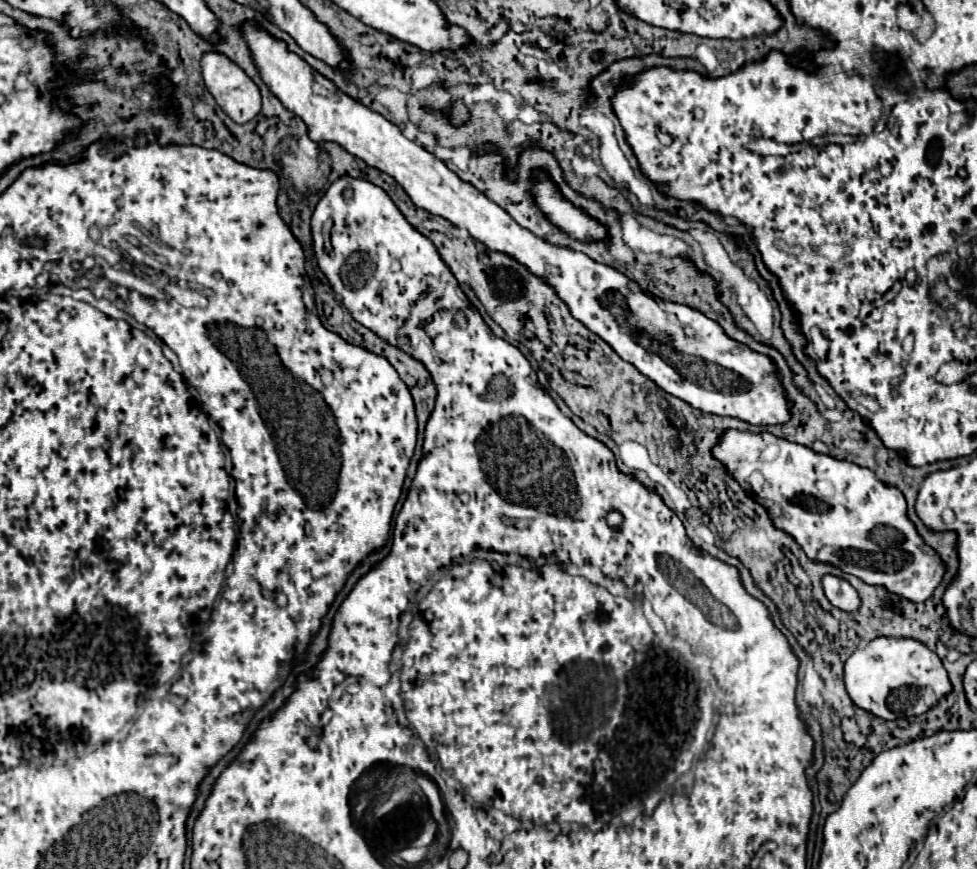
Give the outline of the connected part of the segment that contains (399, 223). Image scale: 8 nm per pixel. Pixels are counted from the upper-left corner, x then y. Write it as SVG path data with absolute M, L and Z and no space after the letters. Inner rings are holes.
M340 177L336 179L328 191L318 201L314 215L312 215L312 239L314 239L314 253L320 271L326 275L330 287L336 295L342 297L350 315L370 331L374 331L380 339L388 341L390 345L398 347L396 331L400 321L408 315L408 309L414 301L424 293L428 287L428 275L434 275L442 281L448 281L456 287L450 269L440 259L434 243L420 235L400 213L388 193L376 187L370 181L354 179L354 177Z

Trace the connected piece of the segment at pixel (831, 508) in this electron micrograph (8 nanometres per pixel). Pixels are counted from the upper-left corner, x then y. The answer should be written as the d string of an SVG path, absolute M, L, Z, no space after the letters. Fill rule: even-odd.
M730 429L722 435L720 443L712 449L712 453L716 459L720 459L726 465L728 473L744 489L752 489L752 495L758 503L764 505L766 501L772 503L770 515L776 527L790 533L810 559L838 565L846 573L852 573L870 585L884 585L888 591L916 603L928 599L942 581L946 567L944 563L940 563L936 551L932 551L932 547L924 543L914 523L908 519L906 499L902 491L898 487L890 487L880 479L876 479L874 471L850 461L838 461L830 455L816 453L804 445L774 437L772 433L756 435L748 431ZM754 473L762 477L760 479L762 485L752 485L750 477Z

